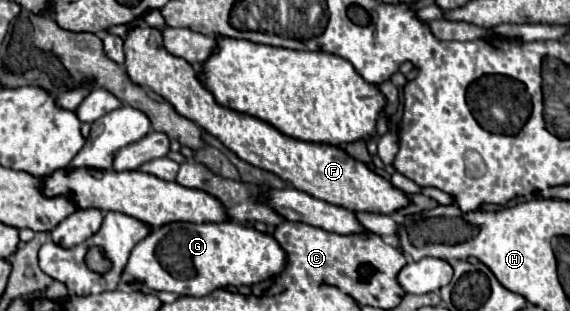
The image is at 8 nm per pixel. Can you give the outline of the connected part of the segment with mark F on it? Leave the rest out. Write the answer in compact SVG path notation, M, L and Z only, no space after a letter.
M132 28L128 32L128 38L124 40L124 52L126 52L124 66L132 82L152 88L154 92L170 100L170 104L176 108L178 114L190 118L208 134L216 136L238 158L262 170L274 172L282 180L290 182L296 190L302 190L328 204L342 206L346 210L370 210L370 212L392 214L408 204L408 198L402 190L394 188L382 176L374 174L364 162L354 160L338 146L314 144L314 142L290 138L254 116L240 114L220 106L214 100L212 92L208 92L202 86L194 68L186 60L172 56L164 48L162 34L156 28Z

